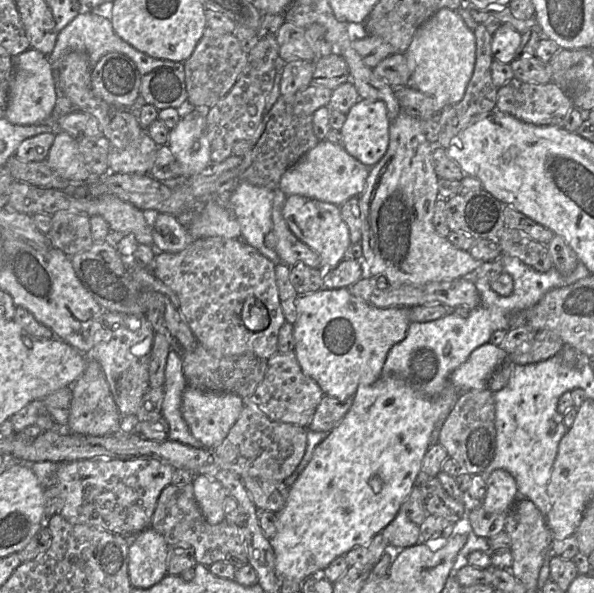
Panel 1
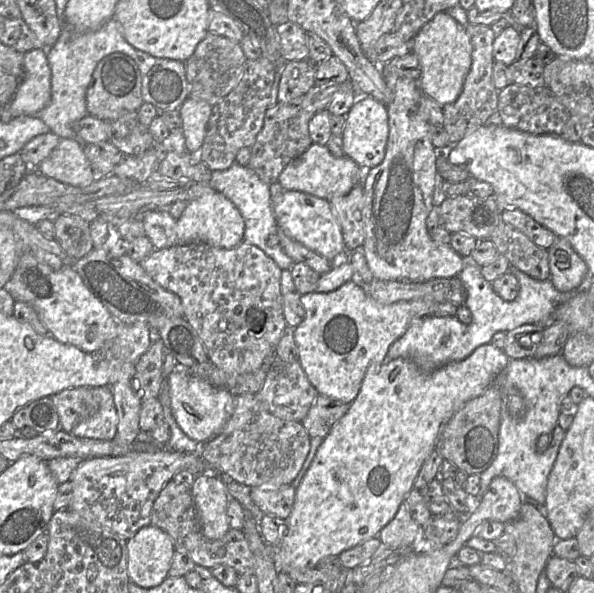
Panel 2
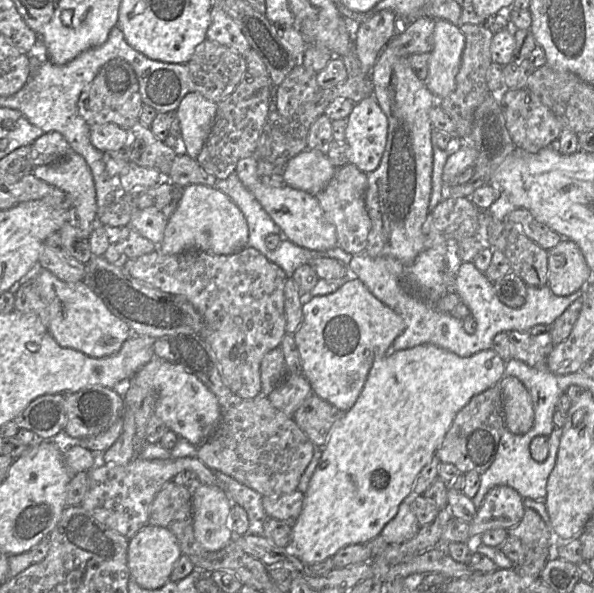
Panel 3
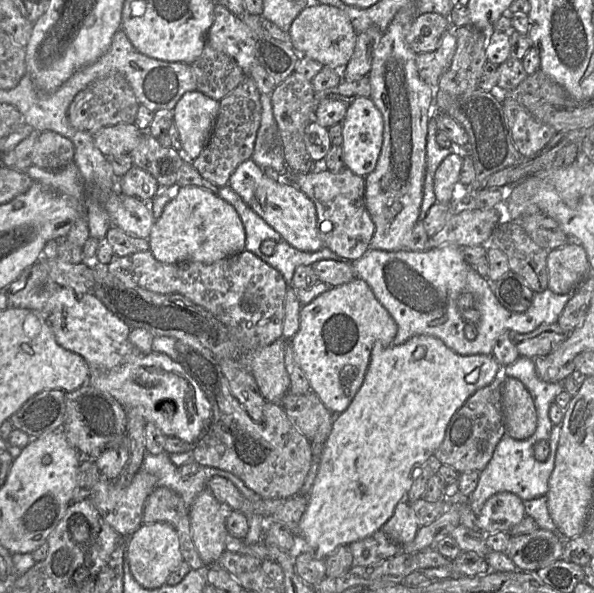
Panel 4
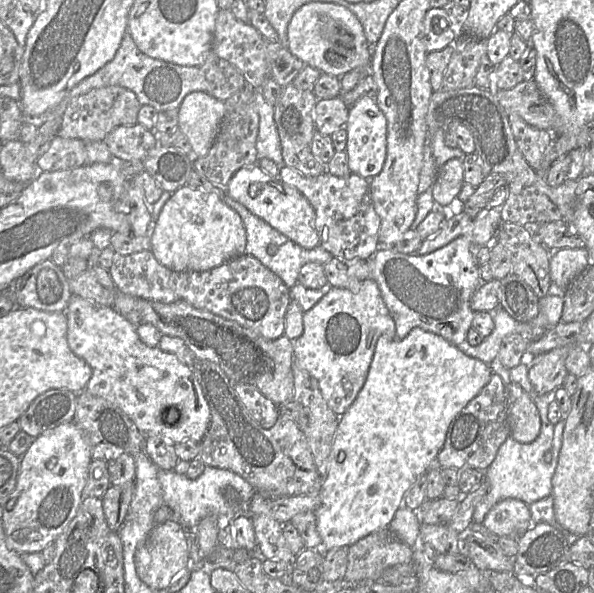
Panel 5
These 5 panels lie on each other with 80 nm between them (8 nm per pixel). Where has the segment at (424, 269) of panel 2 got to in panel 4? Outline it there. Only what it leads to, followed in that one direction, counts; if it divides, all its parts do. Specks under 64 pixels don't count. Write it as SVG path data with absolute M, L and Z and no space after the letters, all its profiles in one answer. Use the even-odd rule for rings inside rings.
M413 4L401 8L394 15L374 51L368 74L370 98L384 120L378 162L374 171L365 177L365 205L375 224L370 249L406 250L423 199L428 122L434 109L434 90L419 76L416 53L406 43L415 17Z

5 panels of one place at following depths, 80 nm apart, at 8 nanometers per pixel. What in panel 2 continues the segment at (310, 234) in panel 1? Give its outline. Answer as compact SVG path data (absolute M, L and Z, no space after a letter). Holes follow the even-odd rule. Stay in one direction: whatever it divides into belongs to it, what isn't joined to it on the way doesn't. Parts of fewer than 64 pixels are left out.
M294 190L283 192L280 202L273 205L273 213L279 229L308 249L320 254L332 263L338 262L346 251L341 226L328 200L309 193Z

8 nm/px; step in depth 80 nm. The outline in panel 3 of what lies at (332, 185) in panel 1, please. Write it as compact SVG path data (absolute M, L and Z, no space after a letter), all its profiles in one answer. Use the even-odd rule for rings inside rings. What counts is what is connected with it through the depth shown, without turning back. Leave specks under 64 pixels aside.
M306 149L287 162L282 177L287 186L316 196L327 186L335 171L327 154Z

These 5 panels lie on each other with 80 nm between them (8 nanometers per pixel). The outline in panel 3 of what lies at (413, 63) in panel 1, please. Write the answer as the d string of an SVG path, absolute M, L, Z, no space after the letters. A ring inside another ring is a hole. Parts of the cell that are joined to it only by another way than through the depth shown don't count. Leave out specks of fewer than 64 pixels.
M443 19L435 20L428 75L423 82L435 96L436 103L455 90L464 47L465 36L459 26Z

